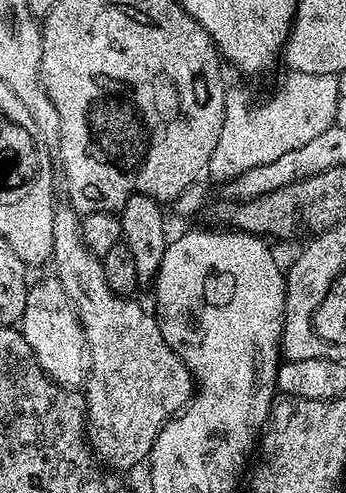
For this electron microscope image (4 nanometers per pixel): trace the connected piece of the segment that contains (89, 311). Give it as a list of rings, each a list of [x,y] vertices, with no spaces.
[[[59,203],[54,209],[52,246],[53,275],[60,282],[60,286],[64,286],[64,294],[68,294],[68,298],[73,302],[86,339],[88,371],[84,381],[84,395],[90,446],[95,457],[107,469],[126,474],[129,468],[147,463],[156,434],[160,434],[164,425],[189,404],[196,391],[194,375],[174,353],[172,346],[164,342],[157,315],[153,311],[145,312],[137,304],[137,299],[116,294],[112,286],[108,286],[101,259],[82,242],[82,222],[79,213],[75,212],[69,203]]]

